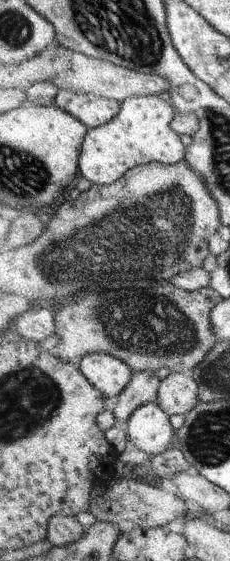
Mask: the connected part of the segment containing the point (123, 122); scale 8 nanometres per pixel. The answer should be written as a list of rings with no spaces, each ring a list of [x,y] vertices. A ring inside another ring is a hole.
[[[158,95],[138,96],[125,101],[114,121],[88,132],[80,158],[81,174],[93,185],[112,185],[141,165],[152,162],[177,165],[185,161],[188,147],[173,126],[176,116],[177,108]]]

